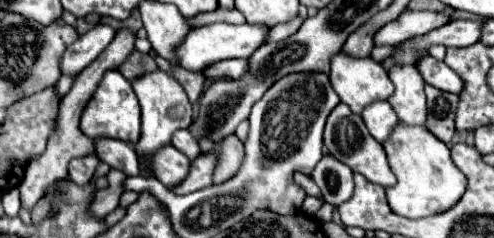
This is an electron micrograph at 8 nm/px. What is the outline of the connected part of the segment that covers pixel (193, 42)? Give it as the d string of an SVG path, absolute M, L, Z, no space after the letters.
M208 24L202 28L192 28L184 42L174 48L178 66L190 72L204 72L208 66L228 60L228 58L250 58L252 52L264 44L264 38L268 34L268 28L264 26L252 26L252 24L242 24L242 26L232 26L232 24Z

